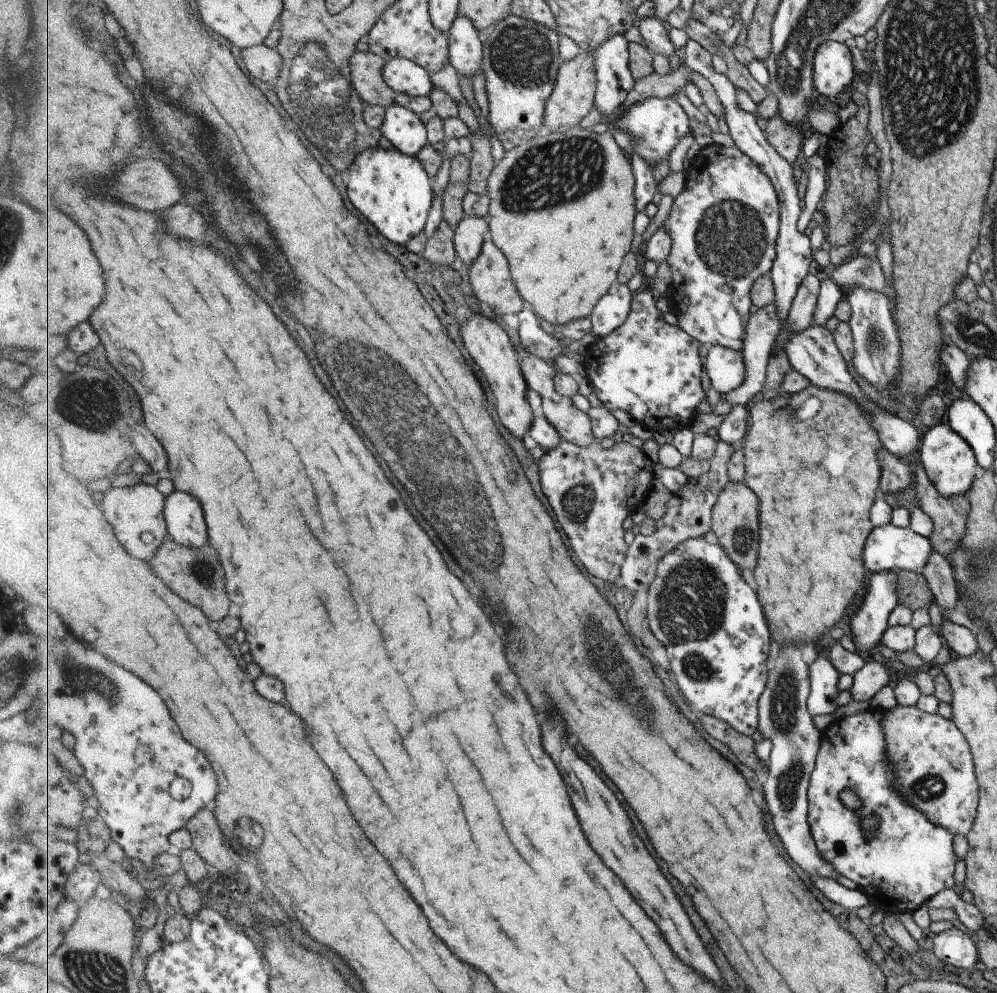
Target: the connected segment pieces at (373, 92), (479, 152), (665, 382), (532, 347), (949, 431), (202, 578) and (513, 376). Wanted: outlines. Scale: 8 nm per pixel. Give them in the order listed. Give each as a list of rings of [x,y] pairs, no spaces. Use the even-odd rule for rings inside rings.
[[[371,50],[352,56],[353,86],[365,104],[381,105],[385,108],[396,104],[398,93],[384,79],[386,60]]]
[[[483,133],[471,134],[473,139],[473,150],[469,157],[471,163],[469,177],[469,191],[478,195],[487,195],[488,180],[493,170],[495,170],[497,161],[491,154],[491,142],[489,137]]]
[[[651,292],[636,293],[627,322],[609,336],[600,338],[583,361],[594,394],[609,410],[623,410],[630,414],[635,422],[652,431],[679,431],[691,426],[699,413],[697,408],[707,396],[706,390],[701,386],[704,363],[699,356],[699,348],[703,344],[678,324],[665,322],[663,313],[655,302],[657,299],[651,296]]]
[[[526,305],[525,310],[517,315],[520,320],[517,329],[521,346],[544,359],[554,359],[565,352],[565,343],[543,330],[538,314],[531,306]]]
[[[937,423],[927,430],[921,440],[919,460],[930,483],[944,497],[963,495],[974,479],[977,461],[966,440],[963,440],[948,424]]]
[[[169,536],[156,554],[153,568],[169,584],[169,588],[173,588],[179,596],[185,596],[191,604],[197,604],[211,620],[223,620],[229,614],[231,600],[225,586],[227,578],[219,554],[211,542],[205,544],[205,548],[193,548],[179,544]]]
[[[475,313],[461,323],[461,334],[467,350],[471,352],[473,360],[488,378],[489,386],[497,396],[497,410],[503,424],[517,436],[523,438],[532,427],[533,408],[527,400],[528,381],[524,375],[519,352],[513,348],[509,334],[503,330],[499,322],[495,322],[483,314]]]

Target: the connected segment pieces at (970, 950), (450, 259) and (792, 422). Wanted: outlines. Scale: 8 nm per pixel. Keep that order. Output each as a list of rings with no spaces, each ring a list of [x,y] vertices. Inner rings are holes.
[[[955,927],[938,932],[929,940],[932,953],[955,968],[971,968],[978,956],[973,937]]]
[[[444,218],[436,233],[427,238],[422,255],[436,265],[453,264],[458,256],[454,243],[455,235],[456,229]]]
[[[807,385],[805,390],[795,394],[779,393],[773,399],[760,400],[757,399],[750,405],[750,426],[746,434],[745,442],[741,447],[744,449],[747,462],[747,476],[745,482],[749,484],[749,488],[753,488],[753,492],[757,492],[759,500],[761,500],[761,564],[757,566],[755,578],[759,582],[759,596],[761,596],[761,604],[765,604],[765,614],[769,616],[769,624],[771,630],[775,630],[773,638],[779,644],[788,645],[789,642],[797,642],[803,640],[805,644],[815,642],[815,636],[821,636],[825,628],[831,628],[833,624],[837,624],[837,620],[843,616],[845,608],[849,606],[853,594],[861,588],[863,584],[863,542],[867,542],[869,530],[872,524],[869,524],[869,508],[873,504],[875,498],[875,490],[878,492],[878,484],[880,479],[880,468],[877,462],[876,452],[881,447],[877,433],[870,427],[868,415],[851,397],[845,396],[844,393],[838,393],[829,389],[822,389],[816,385]],[[815,398],[819,400],[819,410],[815,412],[815,416],[811,420],[797,420],[799,412],[793,410],[803,410],[805,408],[805,400]]]

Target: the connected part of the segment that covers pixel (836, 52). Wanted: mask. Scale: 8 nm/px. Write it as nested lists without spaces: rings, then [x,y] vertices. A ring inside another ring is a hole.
[[[826,40],[817,48],[813,63],[813,80],[817,92],[826,98],[829,94],[839,94],[853,80],[851,55],[845,43]]]

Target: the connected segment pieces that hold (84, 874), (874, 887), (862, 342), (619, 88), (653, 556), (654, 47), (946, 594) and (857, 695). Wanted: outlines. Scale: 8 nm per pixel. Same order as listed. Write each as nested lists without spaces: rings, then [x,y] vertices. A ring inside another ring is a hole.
[[[83,861],[71,873],[66,884],[66,898],[70,901],[83,905],[95,896],[95,890],[104,881],[99,878],[98,872],[90,865],[86,866]]]
[[[869,709],[834,720],[822,730],[806,788],[806,821],[818,855],[832,866],[836,874],[854,882],[868,900],[883,912],[911,913],[936,892],[951,889],[954,885],[953,866],[957,858],[951,849],[951,833],[930,824],[922,812],[908,805],[892,789],[894,776],[884,753],[884,738],[880,727],[882,714],[883,712]],[[843,788],[850,788],[861,798],[862,806],[859,811],[849,811],[841,804],[838,794]],[[866,817],[874,817],[879,824],[881,830],[878,839],[868,840],[860,829],[860,820]]]
[[[861,287],[848,289],[843,296],[848,300],[850,306],[850,317],[847,322],[852,334],[853,358],[851,366],[853,370],[880,393],[887,394],[887,391],[893,384],[901,384],[896,382],[896,375],[900,372],[900,340],[896,330],[896,324],[892,317],[892,310],[889,308],[887,297],[883,293],[876,293]]]
[[[615,35],[593,51],[598,74],[595,112],[615,115],[625,105],[636,80],[630,69],[630,50],[624,35]]]
[[[718,440],[715,456],[711,460],[710,470],[692,480],[683,492],[676,492],[669,504],[668,513],[657,521],[656,531],[652,535],[640,532],[631,544],[630,551],[622,566],[620,586],[629,594],[647,595],[658,577],[659,560],[672,553],[686,540],[698,539],[712,530],[712,510],[716,507],[720,494],[728,487],[730,478],[728,464],[739,446]]]
[[[655,16],[643,17],[638,26],[642,40],[649,50],[666,57],[675,54],[676,46],[670,36],[670,30],[665,28],[661,19]]]
[[[932,548],[919,573],[926,580],[928,589],[940,608],[940,612],[959,607],[959,596],[952,568],[942,554]]]
[[[876,661],[864,663],[864,665],[855,674],[852,674],[852,683],[848,689],[851,695],[851,701],[863,702],[869,700],[877,691],[889,682],[885,665]]]

